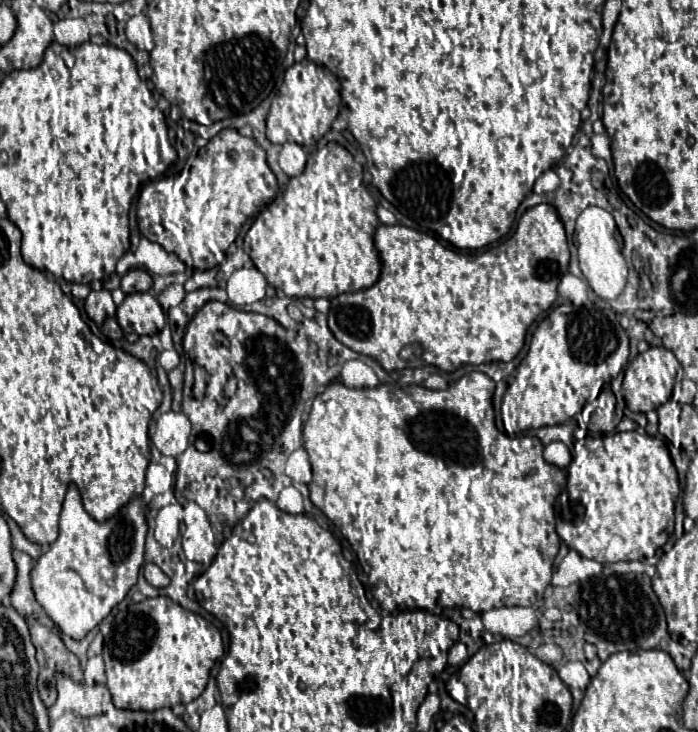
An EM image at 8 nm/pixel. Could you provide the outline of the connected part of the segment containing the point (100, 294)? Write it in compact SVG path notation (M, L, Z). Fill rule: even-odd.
M106 289L90 291L90 295L88 295L86 303L84 303L84 309L86 309L88 317L90 317L96 325L100 325L104 319L116 315L116 305L114 305L114 301L112 301L110 291L106 291Z

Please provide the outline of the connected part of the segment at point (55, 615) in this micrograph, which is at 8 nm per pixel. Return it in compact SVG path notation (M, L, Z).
M74 483L68 485L58 539L48 545L30 571L36 601L64 635L72 639L86 637L124 599L144 563L146 531L146 505L142 497L128 501L114 517L96 521L86 513L78 487Z

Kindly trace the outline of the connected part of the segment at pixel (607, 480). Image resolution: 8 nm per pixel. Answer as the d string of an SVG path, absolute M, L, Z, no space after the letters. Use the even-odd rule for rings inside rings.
M604 388L598 398L584 409L594 405L595 414L591 416L588 430L593 433L606 433L598 437L584 437L574 441L572 445L572 461L568 465L568 495L572 513L564 513L568 517L560 517L556 531L560 539L576 549L582 557L594 559L598 563L616 563L616 561L642 561L655 556L670 533L674 531L674 501L681 493L678 474L666 441L658 437L650 437L638 431L626 433L613 432L624 416L624 408L616 410L617 400L609 388Z

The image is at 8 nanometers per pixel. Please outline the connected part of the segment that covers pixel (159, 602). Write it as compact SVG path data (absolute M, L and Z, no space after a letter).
M160 595L142 603L130 603L126 617L114 625L110 637L104 641L104 665L106 687L118 709L130 711L156 711L162 707L174 707L178 703L188 705L204 691L210 669L224 655L220 631L204 617L180 607L170 597Z

